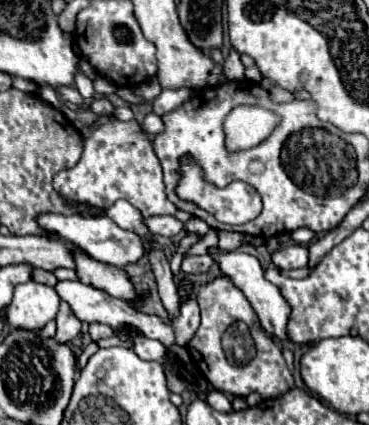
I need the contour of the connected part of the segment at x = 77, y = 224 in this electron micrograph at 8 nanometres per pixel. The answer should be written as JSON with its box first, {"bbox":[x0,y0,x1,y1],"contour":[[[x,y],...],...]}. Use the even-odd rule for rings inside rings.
{"bbox":[37,214,145,268],"contour":[[[41,214],[37,218],[37,222],[41,224],[41,228],[59,234],[59,238],[77,244],[79,248],[83,248],[89,256],[93,256],[95,260],[113,264],[113,266],[121,266],[125,268],[127,264],[135,264],[143,258],[145,248],[143,248],[143,238],[133,232],[133,230],[123,230],[117,228],[117,224],[113,224],[113,220],[109,220],[107,216],[83,216],[83,214],[73,214],[73,216],[61,216],[61,214]]]}

